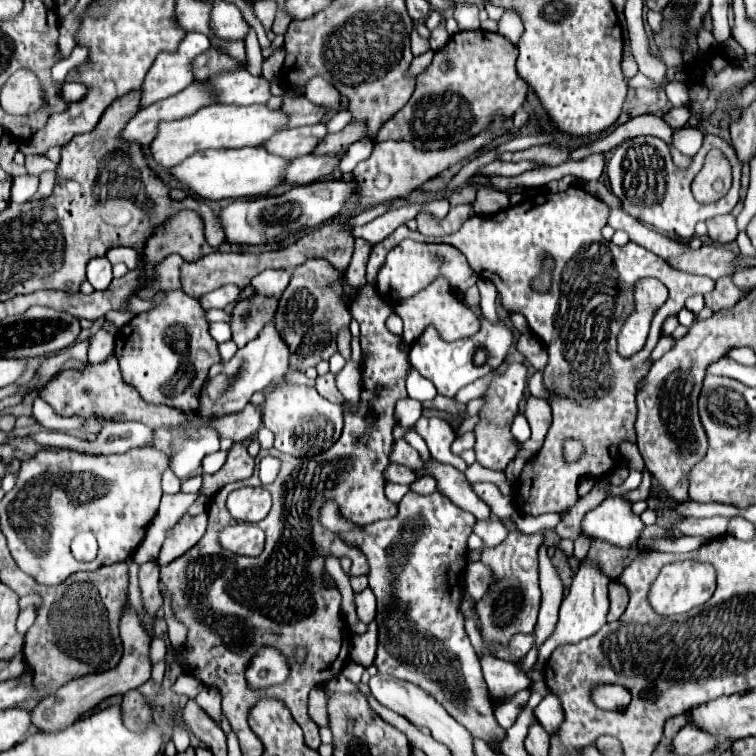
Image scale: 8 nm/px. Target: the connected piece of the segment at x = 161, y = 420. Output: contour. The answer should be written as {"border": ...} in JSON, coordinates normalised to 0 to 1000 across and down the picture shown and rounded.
{"border":[[[146,471],[140,479],[135,481],[119,481],[116,487],[111,487],[108,492],[103,489],[82,489],[77,497],[71,497],[53,519],[53,526],[58,532],[63,532],[66,537],[71,537],[71,545],[79,550],[114,550],[119,558],[111,566],[114,574],[130,574],[132,571],[132,558],[127,556],[127,548],[140,550],[140,553],[159,553],[159,556],[183,556],[193,563],[198,563],[201,569],[206,566],[230,566],[230,563],[241,563],[249,556],[249,548],[243,553],[241,542],[225,540],[225,537],[206,537],[206,534],[196,534],[185,526],[185,521],[164,505],[159,484],[153,471]]]}

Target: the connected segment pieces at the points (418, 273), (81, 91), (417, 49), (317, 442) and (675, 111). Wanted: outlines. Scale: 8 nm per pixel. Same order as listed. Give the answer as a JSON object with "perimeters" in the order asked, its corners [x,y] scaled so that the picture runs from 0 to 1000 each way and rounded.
{"perimeters":[[[[532,317],[524,328],[519,328],[513,333],[513,339],[497,365],[497,384],[505,392],[505,397],[511,397],[513,402],[521,405],[532,397],[545,394],[548,389],[561,384],[566,376],[571,376],[582,365],[587,365],[606,389],[616,386],[632,370],[630,360],[624,360],[616,339],[608,336],[606,328],[593,325],[593,323],[558,323],[558,320],[548,320],[548,317]]],[[[93,108],[85,116],[87,116],[85,127],[87,127],[90,135],[103,135],[103,132],[108,132],[114,127],[114,114],[106,111],[106,108]]],[[[549,36],[545,42],[542,42],[542,56],[545,56],[545,71],[548,71],[548,74],[553,74],[553,71],[558,71],[558,69],[569,66],[566,56],[563,56],[561,50],[556,50],[556,48],[553,48],[553,42]]],[[[362,505],[362,516],[352,524],[352,532],[347,534],[347,558],[349,563],[362,571],[365,577],[365,595],[386,603],[418,603],[429,595],[434,595],[452,574],[452,537],[439,534],[431,526],[426,526],[415,511],[386,511],[376,505]]],[[[902,140],[902,143],[889,143],[886,148],[878,151],[878,159],[881,159],[889,169],[894,169],[894,172],[905,169],[905,167],[910,164],[910,156],[913,156],[913,148],[907,146],[907,140]]]]}

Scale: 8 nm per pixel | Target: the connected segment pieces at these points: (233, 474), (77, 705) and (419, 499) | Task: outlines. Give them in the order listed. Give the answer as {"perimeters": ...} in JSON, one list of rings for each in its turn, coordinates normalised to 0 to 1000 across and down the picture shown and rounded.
{"perimeters":[[[[310,587],[302,598],[299,614],[280,630],[270,627],[270,653],[278,656],[283,651],[288,651],[296,640],[302,638],[317,638],[333,630],[333,619],[336,619],[336,606],[328,601],[328,593],[323,587]]],[[[167,802],[167,810],[159,820],[159,841],[164,852],[164,865],[161,873],[153,884],[132,889],[132,892],[119,892],[103,899],[95,899],[85,905],[79,913],[74,913],[69,921],[58,923],[45,939],[45,960],[53,968],[79,968],[90,960],[95,960],[111,942],[116,942],[122,934],[132,931],[138,923],[151,921],[151,918],[167,918],[169,913],[185,910],[190,902],[198,899],[198,886],[201,886],[201,873],[198,873],[198,841],[185,831],[180,812],[175,810],[172,802]]],[[[540,651],[529,661],[529,672],[521,685],[503,688],[481,698],[468,698],[450,683],[450,677],[444,675],[444,667],[434,664],[423,677],[423,690],[434,701],[447,704],[460,720],[471,720],[487,738],[489,780],[495,783],[500,796],[497,823],[503,828],[503,847],[500,847],[500,862],[495,876],[500,889],[540,899],[561,910],[582,931],[587,931],[593,944],[603,955],[614,958],[614,963],[619,963],[627,976],[638,976],[646,981],[651,981],[653,976],[664,976],[667,966],[656,958],[653,939],[651,939],[653,934],[646,929],[646,921],[640,921],[643,910],[640,910],[635,876],[614,833],[614,817],[606,810],[606,799],[614,780],[611,772],[614,772],[614,751],[616,751],[616,741],[614,741],[616,714],[624,706],[624,696],[630,685],[622,677],[603,669],[582,651],[574,651],[566,656],[553,656],[550,651]]]]}

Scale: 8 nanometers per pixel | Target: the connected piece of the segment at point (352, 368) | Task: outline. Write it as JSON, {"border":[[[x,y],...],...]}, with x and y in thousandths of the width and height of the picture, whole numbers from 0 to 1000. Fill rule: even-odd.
{"border":[[[466,447],[466,471],[463,476],[458,479],[458,484],[452,487],[452,492],[444,497],[444,508],[447,508],[447,516],[450,521],[466,534],[471,537],[474,529],[476,529],[476,519],[479,519],[479,500],[476,500],[476,479],[479,479],[479,466],[474,460],[474,447]]]}

